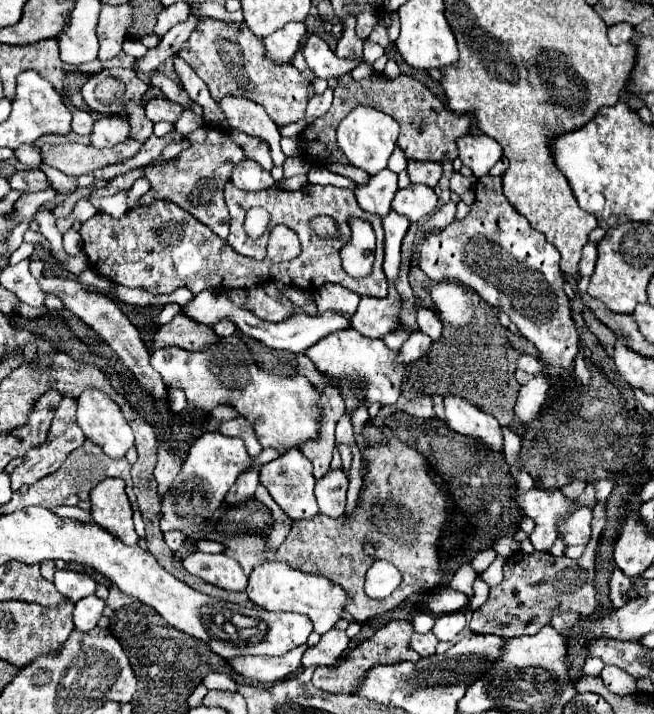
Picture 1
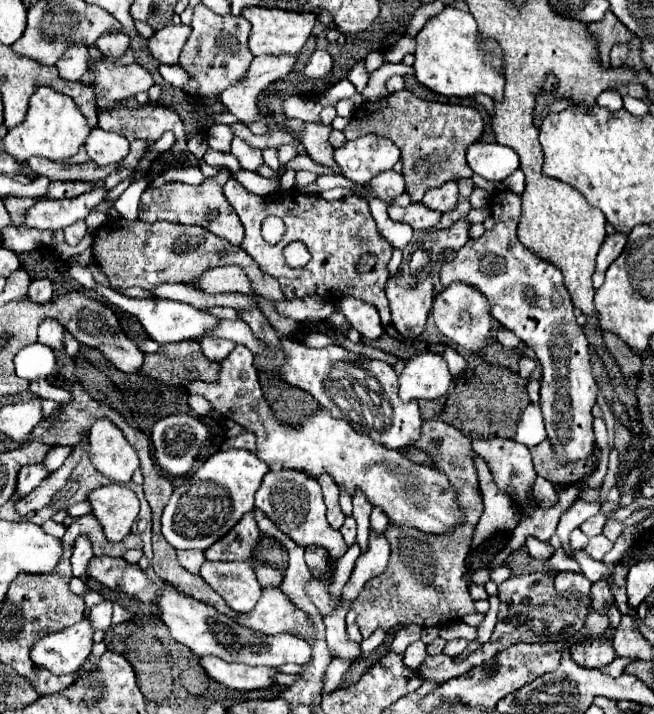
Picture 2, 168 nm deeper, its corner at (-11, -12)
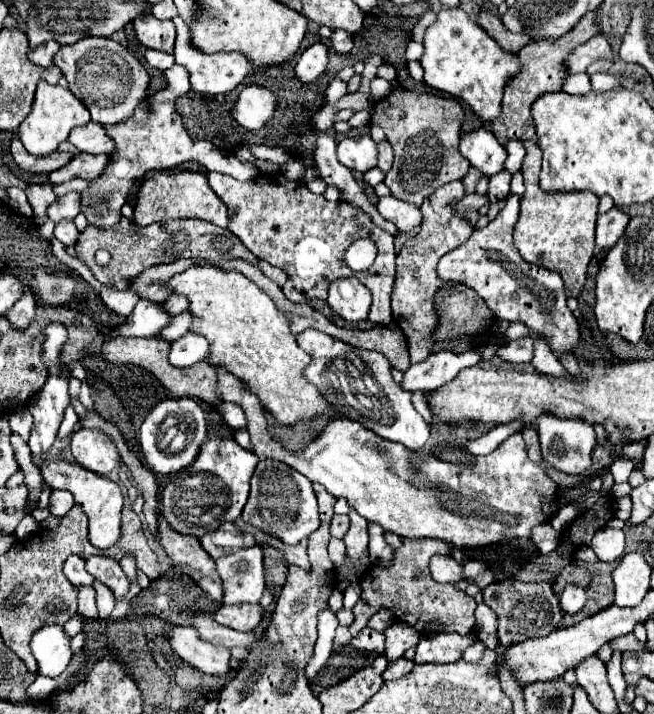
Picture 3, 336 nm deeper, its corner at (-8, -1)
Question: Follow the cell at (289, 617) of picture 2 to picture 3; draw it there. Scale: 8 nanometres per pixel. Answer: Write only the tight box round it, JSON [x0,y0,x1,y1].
[215,605,265,631]

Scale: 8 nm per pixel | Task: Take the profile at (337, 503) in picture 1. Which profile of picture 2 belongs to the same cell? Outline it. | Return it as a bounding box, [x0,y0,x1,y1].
[340,516,356,546]

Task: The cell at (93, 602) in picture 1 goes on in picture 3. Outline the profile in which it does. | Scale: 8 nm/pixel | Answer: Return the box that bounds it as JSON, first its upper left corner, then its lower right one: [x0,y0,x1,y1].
[31,625,71,677]

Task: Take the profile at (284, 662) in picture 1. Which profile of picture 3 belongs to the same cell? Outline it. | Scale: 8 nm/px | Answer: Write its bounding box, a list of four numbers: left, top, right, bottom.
[169,627,231,675]

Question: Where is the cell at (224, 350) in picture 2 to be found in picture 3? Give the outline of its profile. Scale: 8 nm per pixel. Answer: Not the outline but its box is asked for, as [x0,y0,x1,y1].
[169,333,209,367]

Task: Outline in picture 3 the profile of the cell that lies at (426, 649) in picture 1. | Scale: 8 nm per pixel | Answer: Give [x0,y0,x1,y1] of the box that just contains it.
[385,623,421,661]

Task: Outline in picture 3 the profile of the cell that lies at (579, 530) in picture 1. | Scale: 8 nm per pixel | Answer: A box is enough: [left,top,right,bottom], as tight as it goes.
[591,527,625,561]

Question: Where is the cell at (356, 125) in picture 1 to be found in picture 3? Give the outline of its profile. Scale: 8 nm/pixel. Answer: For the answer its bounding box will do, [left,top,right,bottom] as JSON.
[337,137,377,171]

